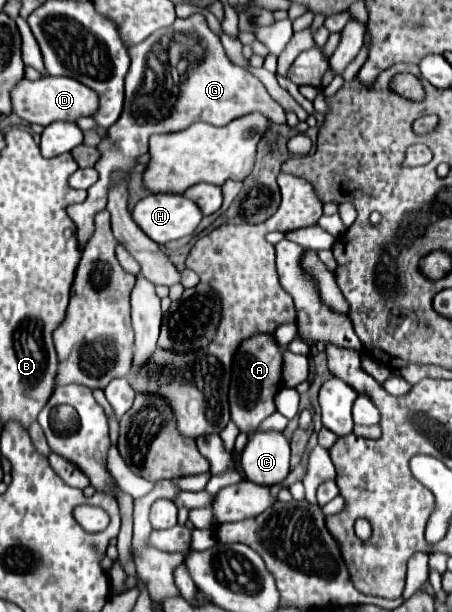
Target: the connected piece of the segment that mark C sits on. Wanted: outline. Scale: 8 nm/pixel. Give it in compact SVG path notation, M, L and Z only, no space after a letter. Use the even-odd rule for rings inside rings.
M255 433L241 453L245 479L257 485L277 485L289 475L289 441L283 433Z

